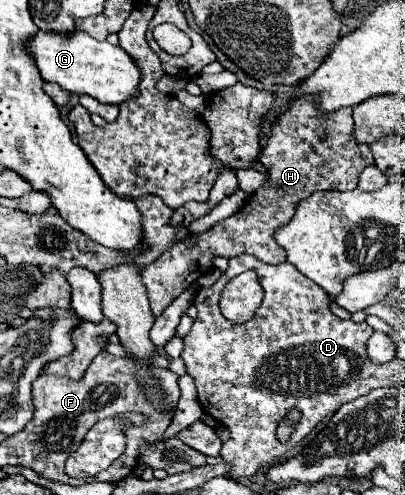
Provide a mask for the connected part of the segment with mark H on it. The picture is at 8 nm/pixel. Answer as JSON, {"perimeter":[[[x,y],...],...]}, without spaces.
{"perimeter":[[[305,94],[303,98],[295,98],[289,102],[287,112],[283,112],[271,126],[271,138],[269,144],[263,148],[259,160],[269,168],[269,180],[263,188],[259,188],[243,206],[243,210],[235,212],[233,216],[221,220],[219,224],[215,224],[211,230],[203,232],[197,236],[197,246],[193,250],[185,250],[185,246],[181,242],[175,244],[175,248],[167,250],[157,262],[153,262],[151,266],[143,268],[141,276],[143,276],[143,284],[147,288],[147,296],[149,296],[149,304],[151,310],[155,312],[155,316],[159,316],[193,280],[197,280],[203,272],[207,272],[211,268],[211,258],[213,256],[225,256],[225,258],[233,258],[239,254],[251,254],[257,260],[265,262],[265,264],[281,264],[287,260],[285,250],[277,244],[275,240],[275,230],[285,226],[295,212],[295,206],[299,200],[311,196],[317,190],[355,190],[357,188],[357,180],[359,174],[363,172],[365,166],[373,164],[373,156],[369,146],[357,144],[355,136],[353,136],[353,118],[351,112],[353,108],[339,108],[333,110],[329,114],[321,114],[317,110],[317,96],[309,96]]]}

